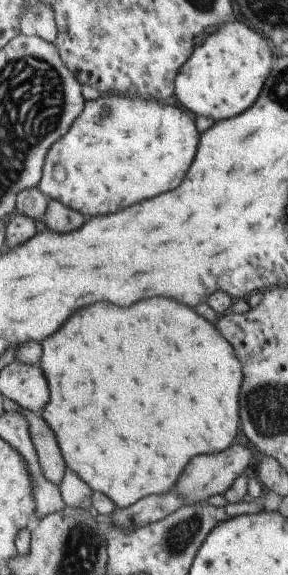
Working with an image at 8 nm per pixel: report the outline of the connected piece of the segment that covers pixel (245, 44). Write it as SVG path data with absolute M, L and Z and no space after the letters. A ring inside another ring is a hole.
M233 20L220 27L196 47L196 52L176 76L176 98L198 116L214 120L232 118L250 110L263 93L272 70L272 48L260 32Z

